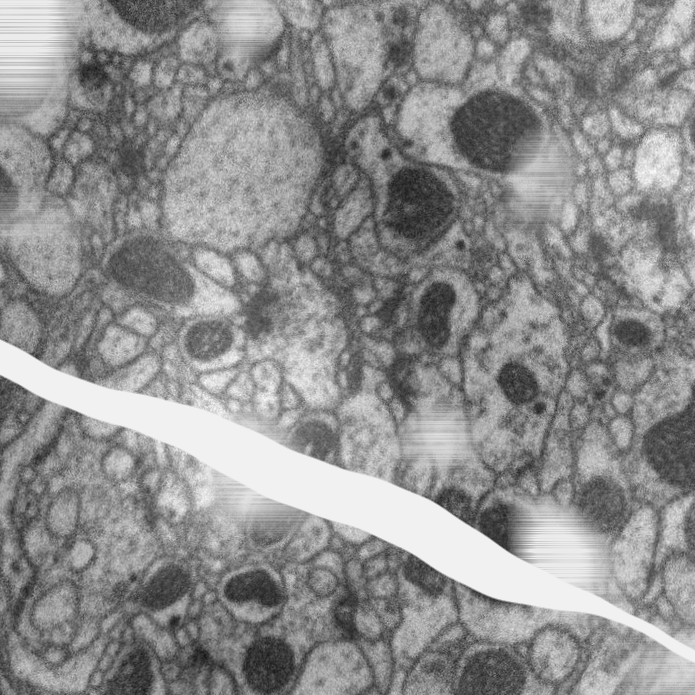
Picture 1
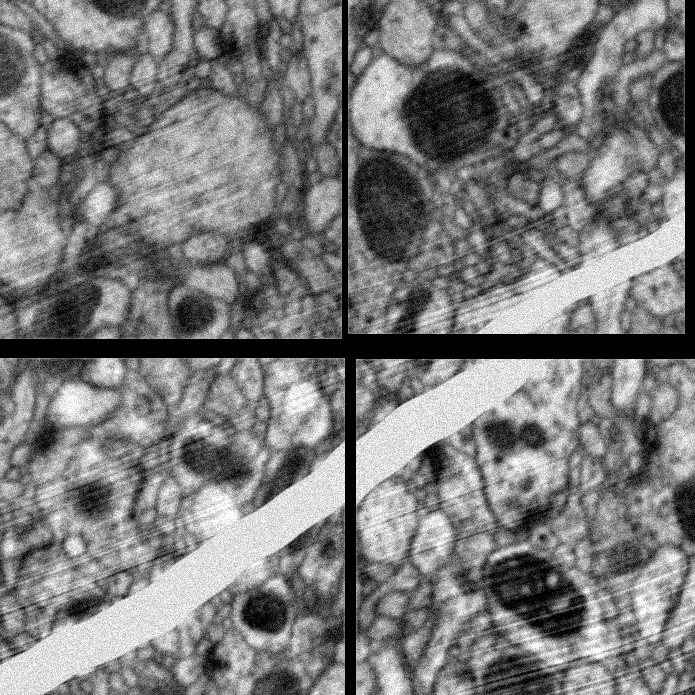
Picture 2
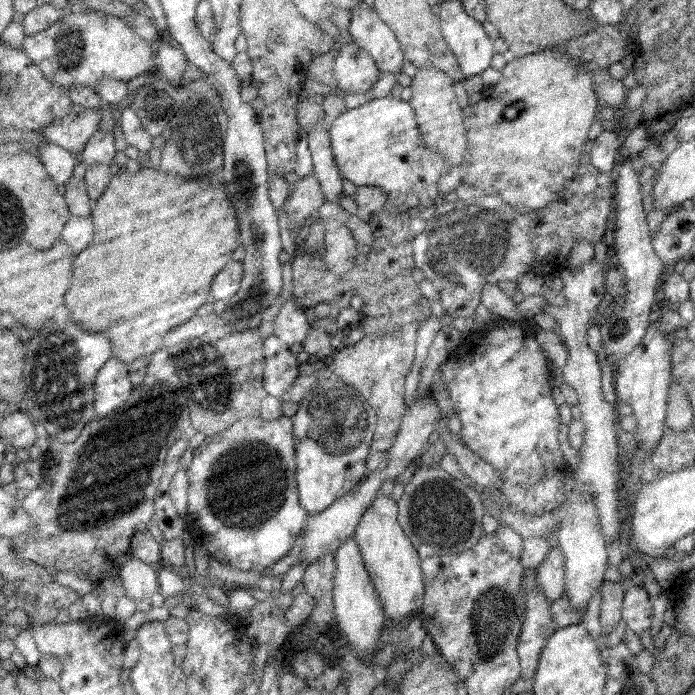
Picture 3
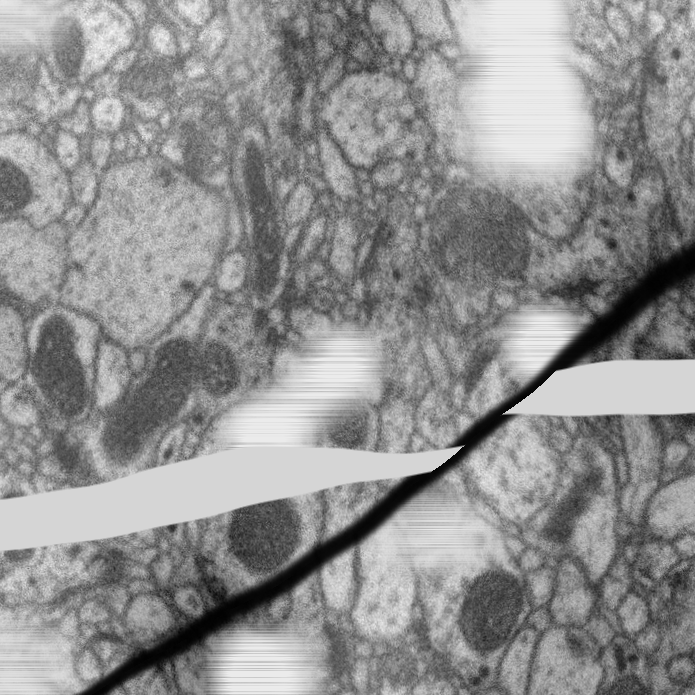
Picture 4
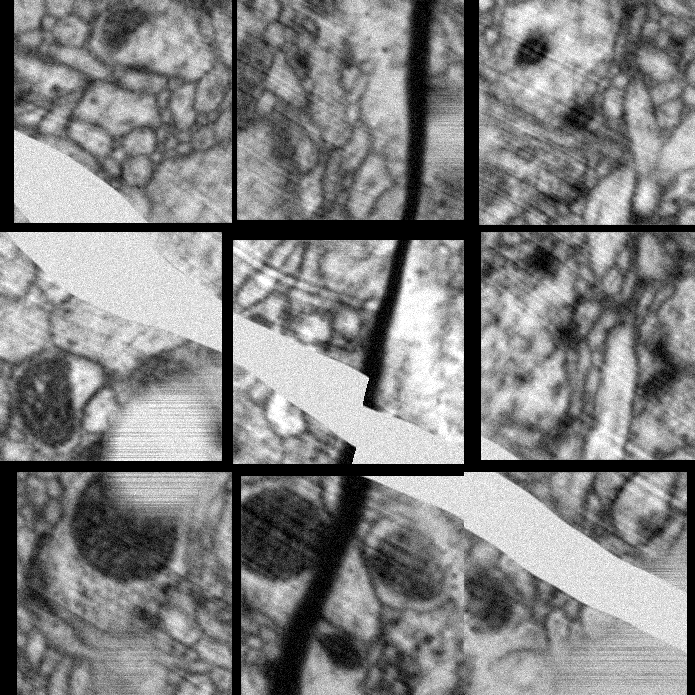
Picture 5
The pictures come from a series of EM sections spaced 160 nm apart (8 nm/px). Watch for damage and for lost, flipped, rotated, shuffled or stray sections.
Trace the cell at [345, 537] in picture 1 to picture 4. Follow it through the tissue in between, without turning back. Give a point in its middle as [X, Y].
[387, 584]

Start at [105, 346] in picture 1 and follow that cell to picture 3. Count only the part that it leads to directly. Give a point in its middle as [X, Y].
[113, 386]

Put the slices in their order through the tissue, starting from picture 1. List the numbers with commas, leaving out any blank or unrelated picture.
1, 2, 5, 3, 4

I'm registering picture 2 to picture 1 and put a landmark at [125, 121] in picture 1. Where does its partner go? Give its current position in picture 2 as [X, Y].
[102, 113]

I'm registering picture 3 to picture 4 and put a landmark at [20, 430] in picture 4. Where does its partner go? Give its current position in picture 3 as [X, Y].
[18, 455]

